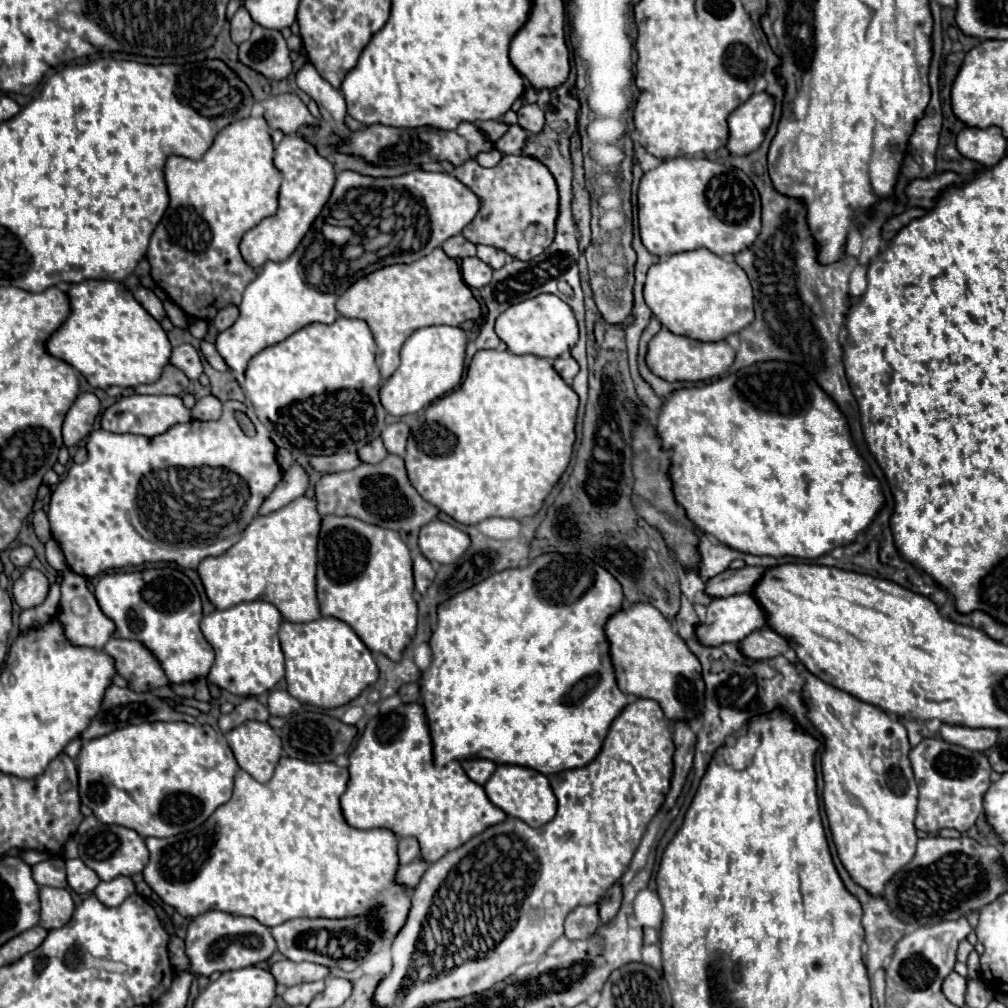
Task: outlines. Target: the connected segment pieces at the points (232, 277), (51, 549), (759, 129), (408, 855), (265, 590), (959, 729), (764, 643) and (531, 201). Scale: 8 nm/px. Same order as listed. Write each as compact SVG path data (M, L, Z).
M248 116L228 124L214 138L214 144L200 160L188 160L182 156L170 156L164 166L164 178L170 194L170 206L156 226L146 260L152 266L154 282L166 290L166 294L188 314L202 320L212 320L216 312L228 304L240 304L242 292L256 272L250 268L238 250L238 244L250 228L262 218L272 216L278 208L278 188L282 182L280 172L272 164L274 144L268 132L266 120Z
M50 538L48 544L46 544L46 560L48 560L48 564L50 564L54 570L58 570L58 572L62 572L62 570L68 568L68 566L66 566L66 560L64 560L60 548L58 548L58 544L56 544L52 538Z
M760 92L750 96L750 100L738 106L728 116L728 142L726 150L734 156L746 156L764 140L764 134L772 122L774 100L770 94Z
M400 838L398 840L398 860L400 864L410 864L418 856L418 842L414 838Z
M300 496L280 508L278 512L272 512L270 516L256 516L248 528L242 532L242 538L228 548L220 556L208 556L200 562L198 574L202 580L202 586L206 590L208 600L218 610L226 610L230 606L236 606L240 602L250 600L264 600L274 604L284 620L290 622L306 622L306 620L318 620L320 608L316 600L316 542L318 542L318 524L320 514L316 512L316 504L312 498Z
M942 724L940 736L946 742L970 748L970 750L988 750L998 740L998 730L992 728L968 728L968 726L954 726L954 724Z
M768 628L748 634L744 640L738 642L738 648L750 660L768 660L768 658L790 652L788 642Z
M522 154L504 156L494 168L482 168L476 160L468 160L458 168L456 178L482 198L476 218L462 230L470 242L500 248L518 260L530 260L552 244L558 188L544 164Z

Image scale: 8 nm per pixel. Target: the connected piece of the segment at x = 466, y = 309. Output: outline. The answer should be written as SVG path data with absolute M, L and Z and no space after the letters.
M442 248L412 264L394 264L364 276L338 298L336 310L346 318L368 322L378 346L376 362L384 380L398 368L400 348L414 330L438 324L458 326L466 320L480 318L480 304L462 280L458 262L446 256Z

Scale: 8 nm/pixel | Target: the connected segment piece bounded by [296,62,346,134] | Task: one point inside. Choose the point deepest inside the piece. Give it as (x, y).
(330, 103)

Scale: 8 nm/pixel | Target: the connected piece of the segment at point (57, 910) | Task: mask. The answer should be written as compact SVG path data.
M42 886L40 888L40 924L46 930L52 928L62 928L64 924L70 922L74 914L74 900L66 888L50 888Z

